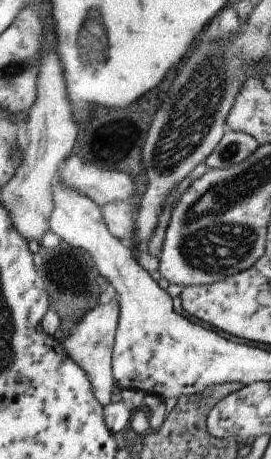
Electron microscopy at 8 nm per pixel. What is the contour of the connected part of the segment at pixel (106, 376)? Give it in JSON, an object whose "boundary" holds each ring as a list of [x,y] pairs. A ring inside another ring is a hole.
{"boundary":[[[109,299],[109,304],[99,304],[91,312],[87,312],[81,318],[81,322],[73,328],[73,332],[66,339],[61,340],[70,360],[73,360],[87,374],[93,394],[103,406],[107,406],[117,397],[113,392],[117,382],[112,375],[112,350],[119,314],[119,299]]]}

